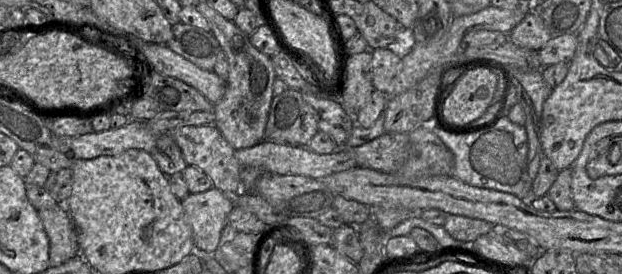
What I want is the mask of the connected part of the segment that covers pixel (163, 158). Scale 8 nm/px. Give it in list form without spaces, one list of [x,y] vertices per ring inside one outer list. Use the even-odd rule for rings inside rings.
[[[170,133],[157,137],[150,154],[165,175],[182,173],[187,167],[182,151]]]

